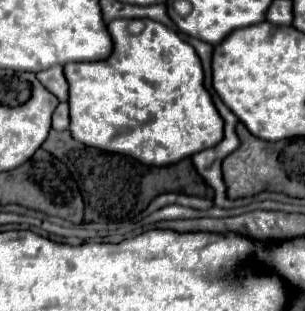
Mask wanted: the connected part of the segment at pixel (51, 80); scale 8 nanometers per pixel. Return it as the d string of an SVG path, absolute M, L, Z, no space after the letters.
M51 66L47 70L41 70L37 72L37 80L53 94L57 96L59 102L67 102L67 94L69 94L69 88L67 88L67 80L63 76L63 66Z

